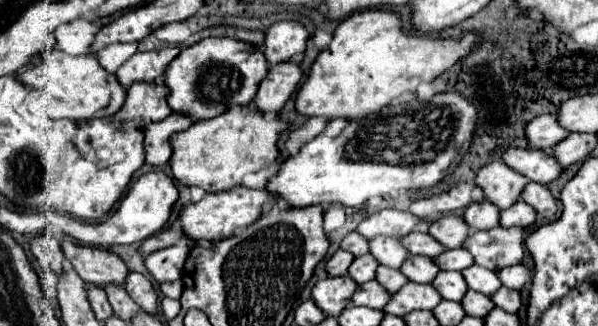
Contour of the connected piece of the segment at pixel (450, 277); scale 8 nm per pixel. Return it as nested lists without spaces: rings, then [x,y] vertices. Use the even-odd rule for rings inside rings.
[[[440,271],[434,279],[434,287],[444,299],[450,301],[460,301],[468,291],[466,279],[458,271]]]

